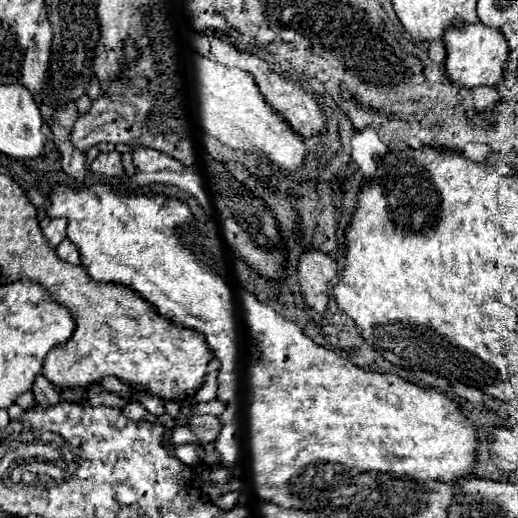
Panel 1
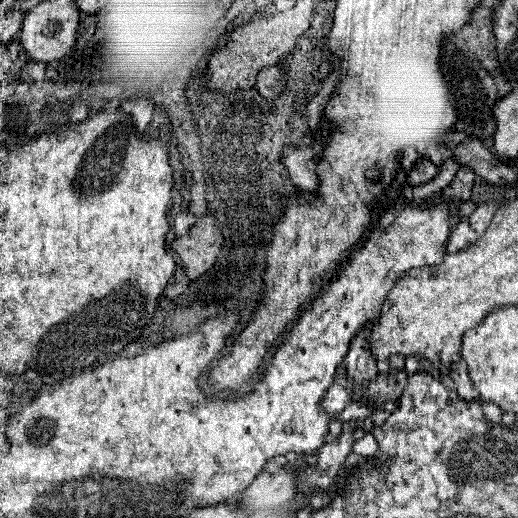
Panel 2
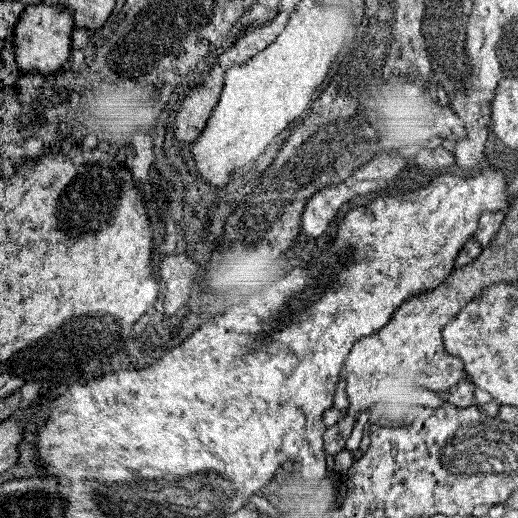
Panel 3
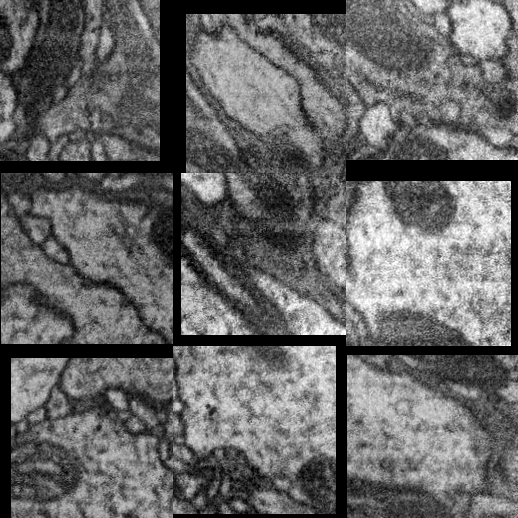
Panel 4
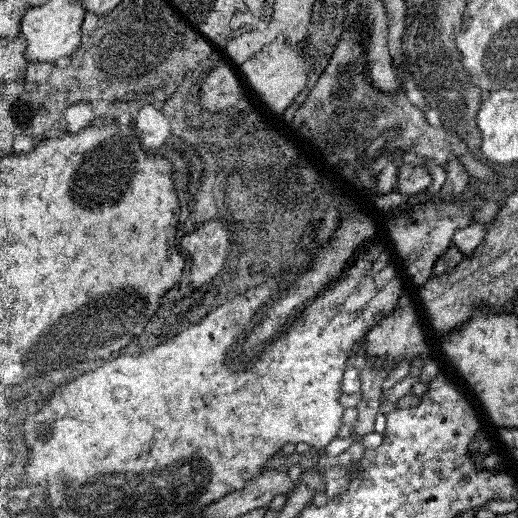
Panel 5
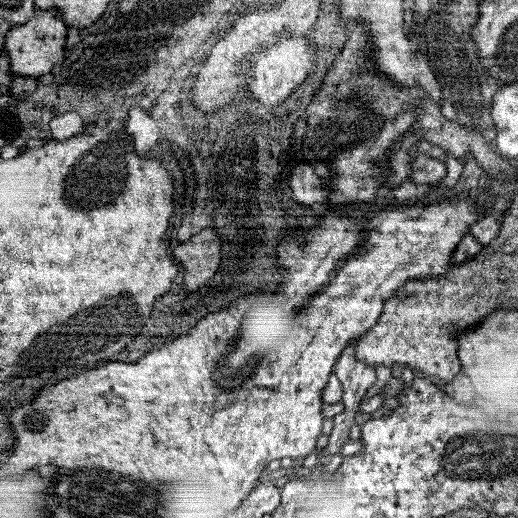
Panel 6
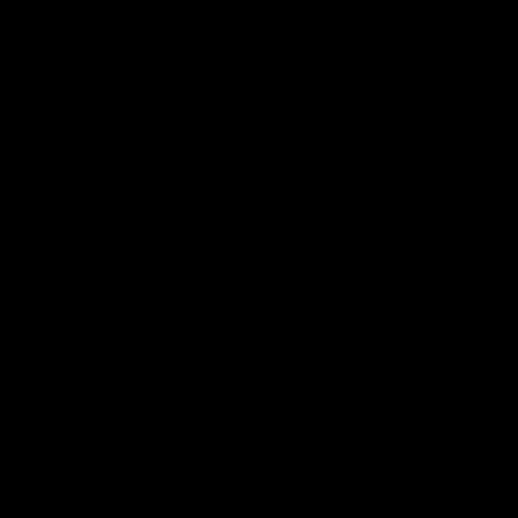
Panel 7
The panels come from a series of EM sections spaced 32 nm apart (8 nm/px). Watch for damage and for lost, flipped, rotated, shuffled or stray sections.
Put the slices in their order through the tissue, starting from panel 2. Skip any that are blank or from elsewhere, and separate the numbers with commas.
2, 6, 5, 4, 1, 3

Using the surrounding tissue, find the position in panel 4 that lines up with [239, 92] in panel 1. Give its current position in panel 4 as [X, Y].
[288, 98]

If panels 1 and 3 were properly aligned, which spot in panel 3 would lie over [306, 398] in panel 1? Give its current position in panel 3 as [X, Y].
[206, 401]

